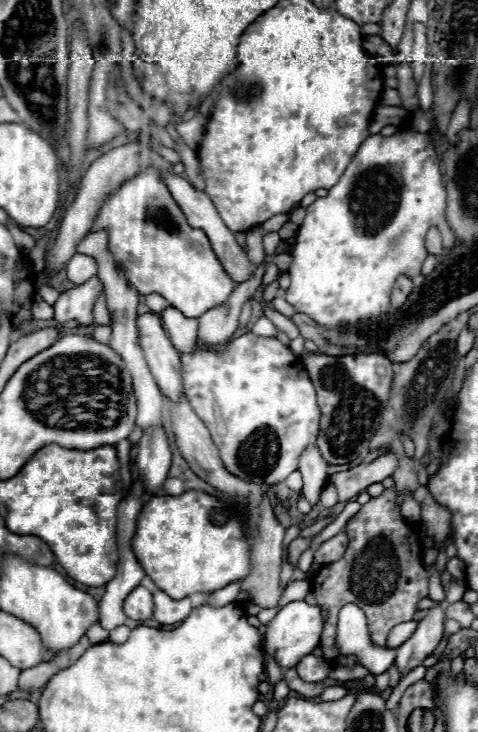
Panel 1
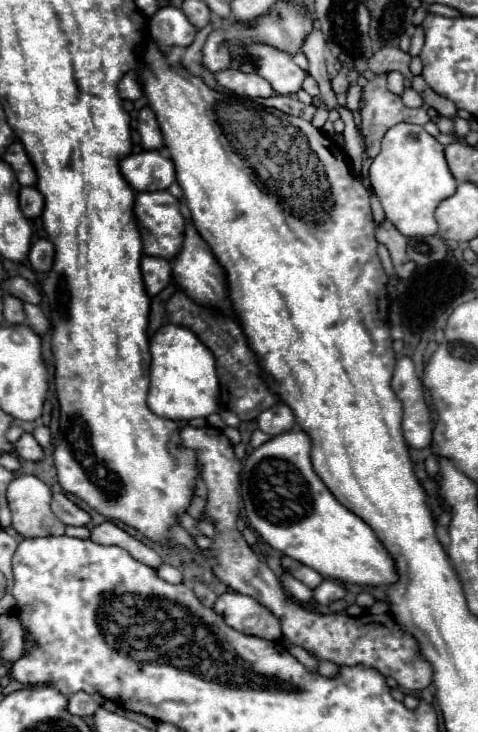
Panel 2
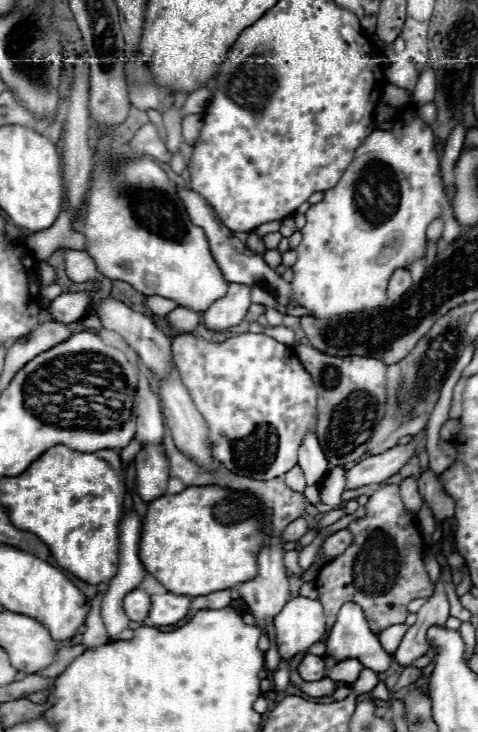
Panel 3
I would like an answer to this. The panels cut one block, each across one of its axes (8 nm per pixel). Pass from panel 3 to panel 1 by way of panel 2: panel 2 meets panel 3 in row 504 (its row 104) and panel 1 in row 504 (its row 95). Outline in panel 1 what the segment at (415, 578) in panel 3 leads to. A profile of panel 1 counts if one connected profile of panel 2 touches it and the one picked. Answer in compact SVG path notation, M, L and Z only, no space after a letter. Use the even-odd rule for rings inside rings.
M386 490L382 496L372 498L368 504L364 504L346 526L350 544L342 560L324 566L312 580L312 590L318 604L330 610L330 618L324 624L320 636L320 648L324 658L332 666L352 668L360 664L356 656L340 654L340 650L336 648L336 616L344 604L358 604L366 612L372 644L386 646L388 632L394 626L412 620L418 612L416 604L428 596L428 574L422 566L420 556L422 546L418 534L402 518L400 508L394 504L396 496L396 492Z

